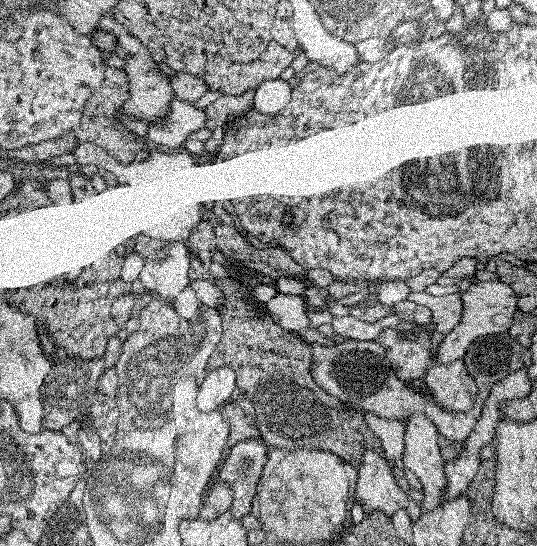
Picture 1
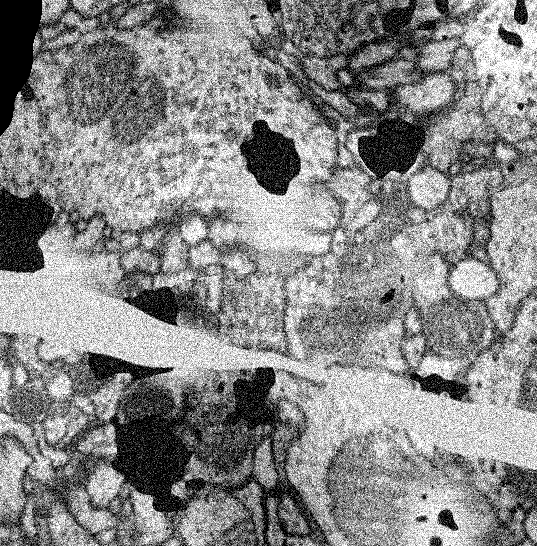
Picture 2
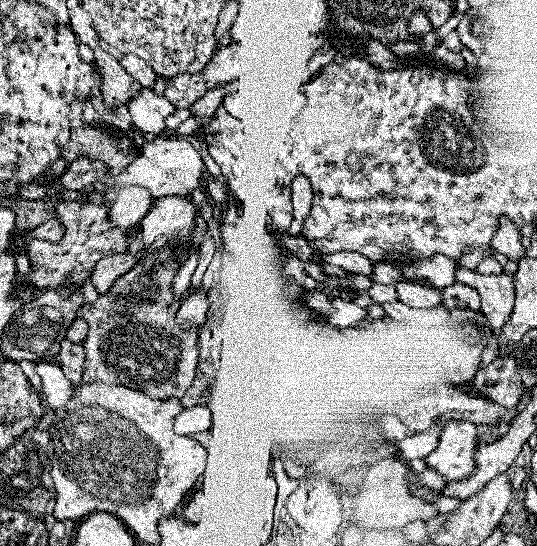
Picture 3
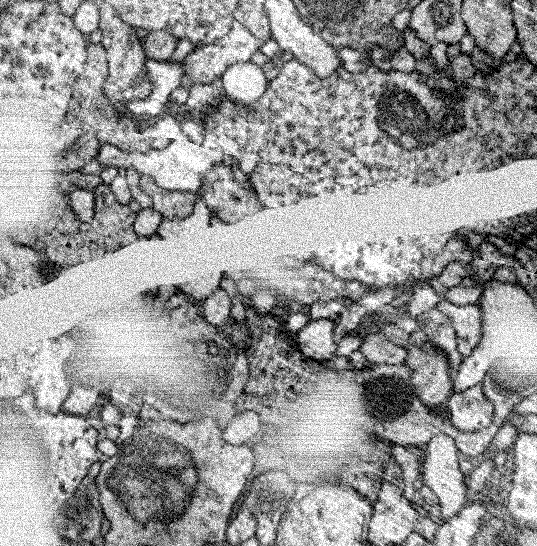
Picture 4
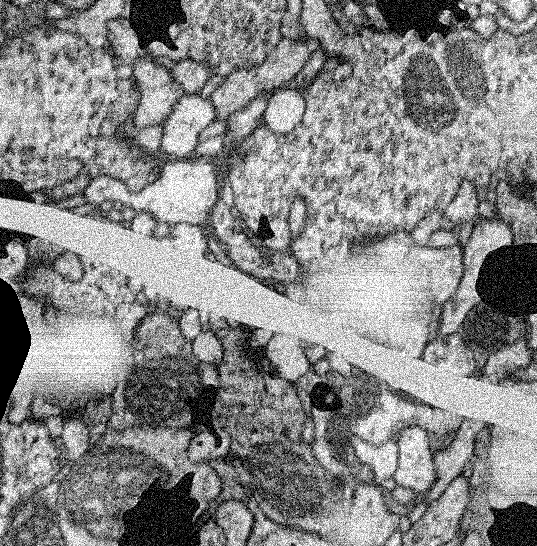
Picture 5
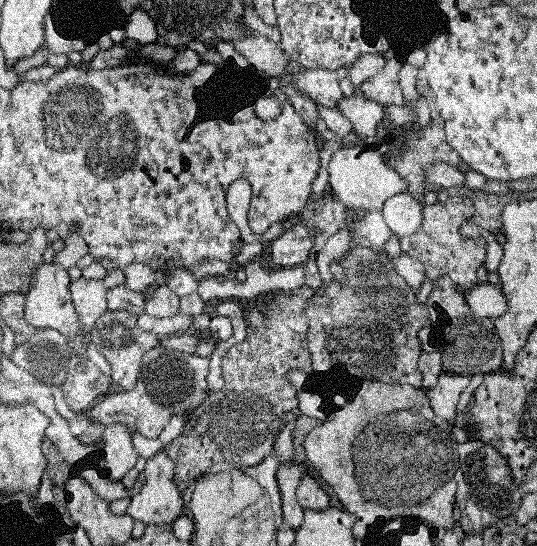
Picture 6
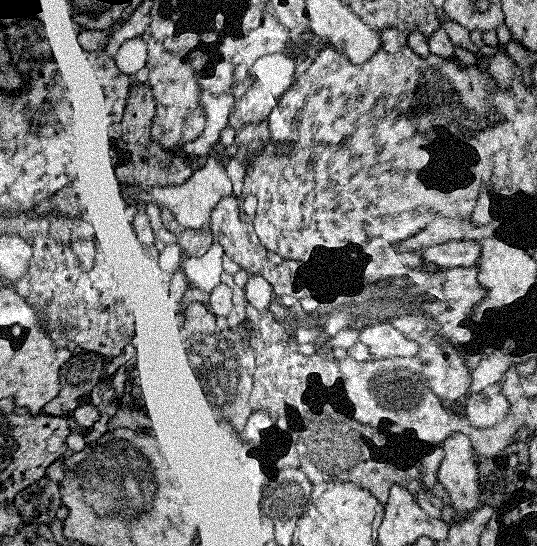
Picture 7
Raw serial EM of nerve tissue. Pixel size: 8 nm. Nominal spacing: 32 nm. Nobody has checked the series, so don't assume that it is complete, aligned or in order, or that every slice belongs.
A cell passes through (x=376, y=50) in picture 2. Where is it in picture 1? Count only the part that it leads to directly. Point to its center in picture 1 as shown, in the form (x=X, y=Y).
(x=189, y=89)

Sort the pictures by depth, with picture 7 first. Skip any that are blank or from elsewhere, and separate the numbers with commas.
7, 4, 1, 5, 3, 6, 2

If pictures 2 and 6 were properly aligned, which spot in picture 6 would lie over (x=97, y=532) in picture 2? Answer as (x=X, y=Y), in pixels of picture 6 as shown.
(x=113, y=501)

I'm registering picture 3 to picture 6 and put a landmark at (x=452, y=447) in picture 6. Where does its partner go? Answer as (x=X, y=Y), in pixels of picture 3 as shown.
(x=53, y=435)

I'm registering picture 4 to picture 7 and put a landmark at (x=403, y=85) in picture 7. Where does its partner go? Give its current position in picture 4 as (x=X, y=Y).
(x=370, y=99)

